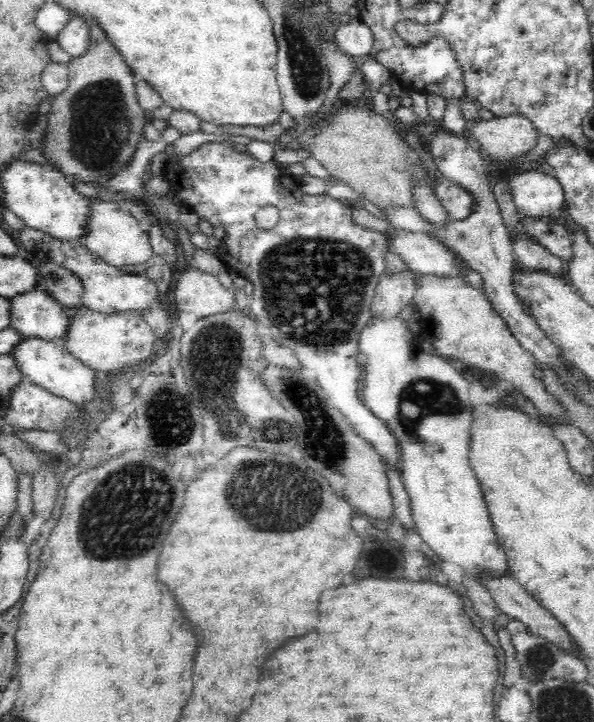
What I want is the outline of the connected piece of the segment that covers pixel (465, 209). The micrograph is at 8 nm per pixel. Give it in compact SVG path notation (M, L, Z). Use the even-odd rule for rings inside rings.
M444 183L438 199L445 208L448 221L468 218L476 206L476 197L458 183Z

